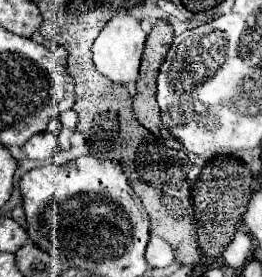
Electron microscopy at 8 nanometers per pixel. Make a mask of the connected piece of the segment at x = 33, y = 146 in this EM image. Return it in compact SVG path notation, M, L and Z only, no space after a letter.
M42 131L34 137L30 137L22 147L20 151L28 157L28 159L40 159L40 161L46 161L48 157L52 157L56 153L56 135L52 135L50 131Z

